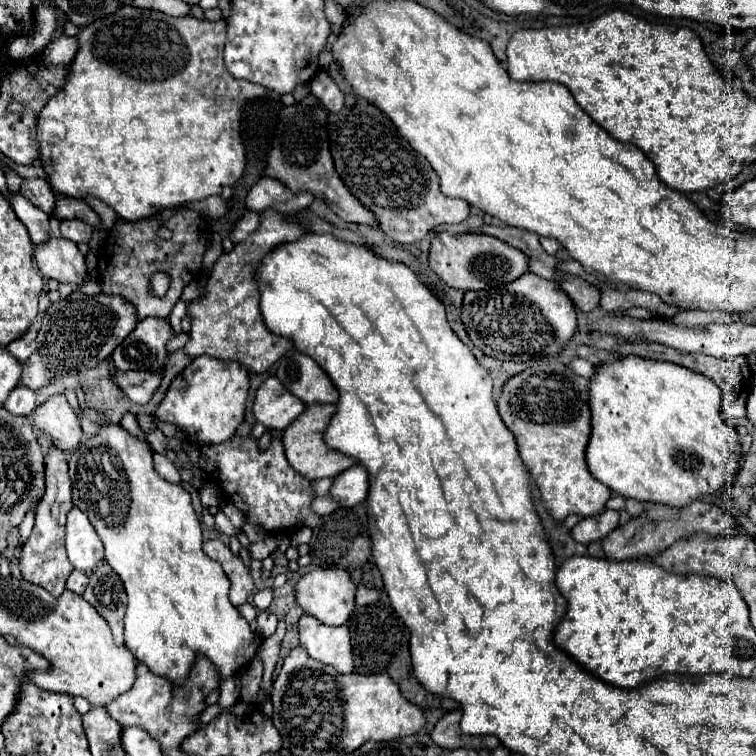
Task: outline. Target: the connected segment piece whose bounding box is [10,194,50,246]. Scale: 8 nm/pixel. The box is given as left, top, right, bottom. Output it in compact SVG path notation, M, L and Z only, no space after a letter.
M12 194L10 202L12 202L12 208L14 208L16 216L26 226L32 244L34 246L44 244L50 238L48 236L48 214L44 214L36 206L32 206L32 202L28 202L26 198L22 198L22 194Z

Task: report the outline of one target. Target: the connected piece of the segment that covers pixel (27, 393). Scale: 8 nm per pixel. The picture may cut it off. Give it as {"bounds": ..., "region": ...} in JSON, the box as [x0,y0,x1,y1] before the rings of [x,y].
{"bounds":[4,386,36,416],"region":[[[16,386],[4,402],[4,408],[16,416],[28,416],[36,408],[36,394],[26,386]]]}

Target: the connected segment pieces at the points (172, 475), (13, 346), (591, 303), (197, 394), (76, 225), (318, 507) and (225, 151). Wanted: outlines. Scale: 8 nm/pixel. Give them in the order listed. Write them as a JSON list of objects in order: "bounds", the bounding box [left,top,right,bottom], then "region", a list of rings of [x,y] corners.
[{"bounds":[154,454,182,484],"region":[[[154,454],[154,464],[156,464],[158,474],[162,478],[166,478],[168,482],[172,482],[172,484],[180,484],[182,482],[180,474],[178,474],[180,466],[176,462],[170,462],[168,458],[162,458],[162,454]]]},{"bounds":[6,322,38,362],"region":[[[34,322],[24,334],[22,338],[18,338],[16,342],[10,342],[6,348],[12,356],[16,356],[20,362],[26,362],[30,358],[30,354],[36,350],[36,334],[38,334],[38,322]]]},{"bounds":[562,276,600,312],"region":[[[576,276],[564,278],[562,280],[562,290],[568,292],[568,296],[576,304],[576,308],[580,308],[582,312],[592,312],[594,308],[600,306],[600,290],[590,286],[582,278],[576,278]]]},{"bounds":[154,356,248,444],"region":[[[198,356],[170,386],[164,402],[154,412],[160,420],[180,426],[188,440],[194,444],[220,444],[226,442],[246,412],[248,398],[248,370],[244,366],[236,366],[236,362],[220,362],[216,358]]]},{"bounds":[60,220,92,244],"region":[[[64,220],[60,224],[60,232],[64,238],[80,244],[80,242],[88,242],[92,236],[92,226],[88,226],[84,220]]]},{"bounds":[314,494,338,516],"region":[[[330,494],[320,496],[320,498],[316,498],[316,500],[314,500],[314,510],[316,510],[320,516],[330,514],[334,508],[338,508],[338,502],[336,502]]]},{"bounds":[38,4,266,220],"region":[[[124,4],[116,14],[96,20],[90,26],[82,28],[82,32],[76,38],[78,38],[80,50],[78,50],[74,62],[70,64],[72,68],[70,68],[68,80],[66,80],[64,88],[60,90],[60,94],[56,94],[44,106],[44,110],[40,112],[40,118],[38,118],[40,158],[46,162],[44,170],[48,172],[52,186],[58,192],[68,194],[72,198],[92,194],[92,196],[104,200],[108,206],[112,206],[116,210],[116,214],[122,216],[124,220],[142,220],[142,218],[158,214],[160,210],[166,210],[166,208],[198,202],[208,196],[218,196],[222,192],[222,188],[232,186],[242,178],[244,168],[246,168],[246,150],[240,140],[240,122],[242,122],[240,110],[244,108],[244,104],[248,100],[264,98],[266,88],[244,82],[244,80],[236,80],[228,74],[228,70],[224,66],[224,58],[222,58],[224,42],[226,42],[226,22],[224,20],[208,22],[208,20],[196,20],[194,16],[174,18],[174,16],[166,16],[156,10],[142,10],[132,4]]]}]

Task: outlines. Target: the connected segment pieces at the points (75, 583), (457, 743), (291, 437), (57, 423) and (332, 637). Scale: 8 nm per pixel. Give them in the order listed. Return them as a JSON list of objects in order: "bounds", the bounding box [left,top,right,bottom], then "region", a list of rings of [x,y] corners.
[{"bounds":[66,570,88,594],"region":[[[72,570],[72,574],[68,576],[68,584],[66,584],[66,588],[72,590],[72,592],[76,592],[76,594],[82,594],[84,588],[86,588],[86,584],[88,584],[86,574],[84,574],[82,570]]]},{"bounds":[432,710,462,750],"region":[[[452,710],[444,714],[444,718],[434,726],[432,730],[432,740],[446,750],[456,750],[462,748],[462,730],[460,730],[460,718],[462,710]]]},{"bounds":[284,404,356,480],"region":[[[312,404],[306,406],[306,410],[284,430],[284,448],[286,448],[286,458],[290,462],[290,466],[304,474],[310,480],[318,480],[318,478],[326,478],[326,476],[338,476],[340,472],[348,470],[350,466],[356,464],[354,458],[334,450],[324,442],[324,430],[330,424],[330,418],[334,416],[336,406],[334,404]]]},{"bounds":[34,394,82,452],"region":[[[56,394],[36,408],[34,422],[62,450],[72,452],[80,444],[82,426],[64,394]]]},{"bounds":[298,616,354,674],"region":[[[302,616],[298,622],[300,644],[308,650],[314,660],[334,666],[340,674],[354,672],[352,642],[346,626],[326,626],[318,618]]]}]

